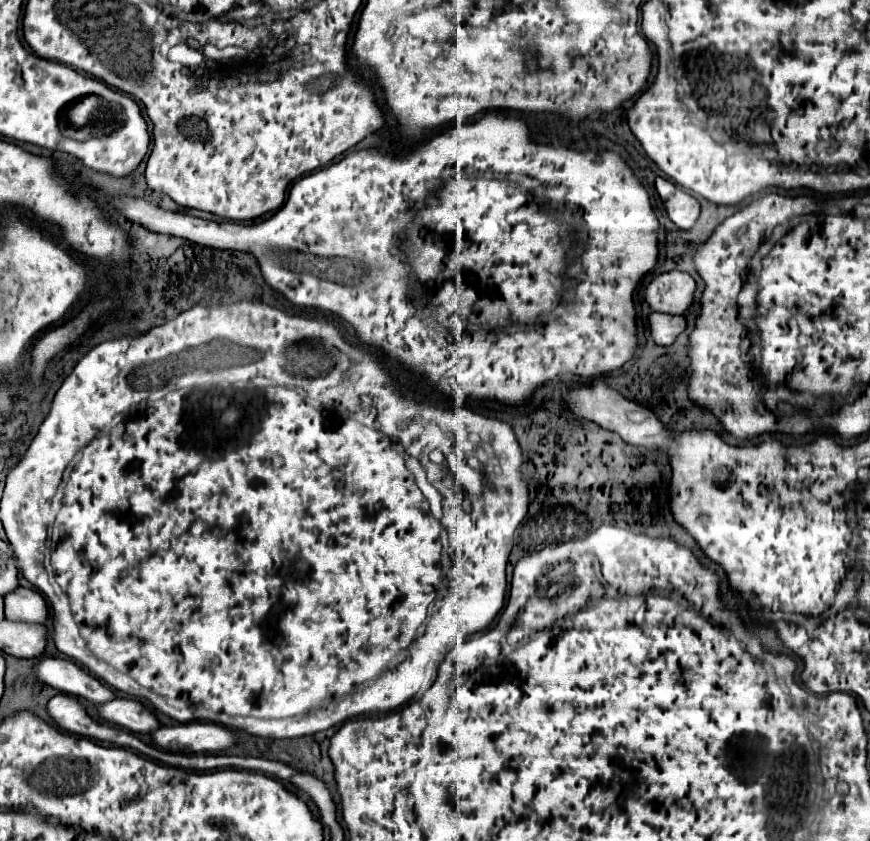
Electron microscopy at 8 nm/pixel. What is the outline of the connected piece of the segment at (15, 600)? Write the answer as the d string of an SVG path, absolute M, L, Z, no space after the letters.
M18 588L4 598L6 618L12 622L38 622L44 624L48 618L48 604L44 596L30 588Z

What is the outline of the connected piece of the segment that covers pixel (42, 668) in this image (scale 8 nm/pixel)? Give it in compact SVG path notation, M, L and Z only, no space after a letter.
M42 658L34 666L36 676L40 682L66 692L70 696L80 696L86 698L94 704L104 704L116 698L114 690L104 686L98 678L92 678L86 670L76 666L72 660L62 660L62 658Z

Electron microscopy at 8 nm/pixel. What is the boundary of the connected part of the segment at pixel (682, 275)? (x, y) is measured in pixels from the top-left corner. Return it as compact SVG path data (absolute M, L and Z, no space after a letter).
M672 270L654 276L646 290L646 302L656 312L684 314L694 300L696 280L688 272Z

